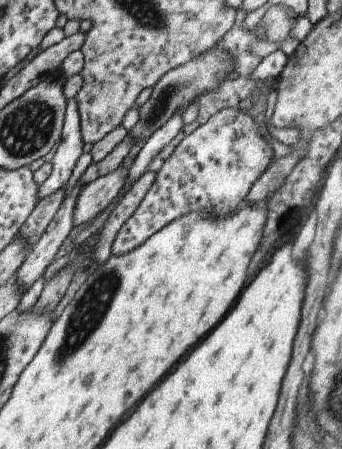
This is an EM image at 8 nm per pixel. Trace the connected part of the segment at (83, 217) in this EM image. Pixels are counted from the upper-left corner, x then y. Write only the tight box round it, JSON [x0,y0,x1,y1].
[74,161,132,226]

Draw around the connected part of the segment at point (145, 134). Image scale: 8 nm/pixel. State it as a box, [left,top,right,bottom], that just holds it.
[131,45,238,143]

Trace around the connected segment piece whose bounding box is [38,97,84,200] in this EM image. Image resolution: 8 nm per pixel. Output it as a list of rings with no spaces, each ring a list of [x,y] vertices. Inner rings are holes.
[[[76,97],[70,98],[67,102],[65,120],[58,150],[52,158],[52,172],[50,176],[38,187],[39,200],[58,192],[62,186],[68,182],[72,176],[72,170],[78,162],[78,158],[84,150],[84,140],[80,134],[80,114],[78,114],[78,104]]]

